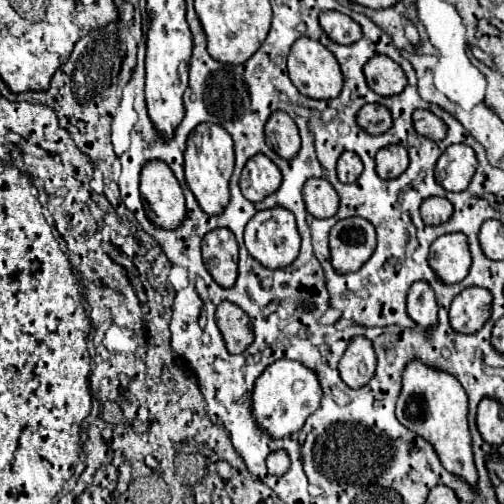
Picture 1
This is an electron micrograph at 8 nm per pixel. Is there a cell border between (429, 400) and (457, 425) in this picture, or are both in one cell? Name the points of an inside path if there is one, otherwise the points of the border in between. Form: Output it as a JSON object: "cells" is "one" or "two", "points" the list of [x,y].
{"cells":"one","points":[[439,419]]}

